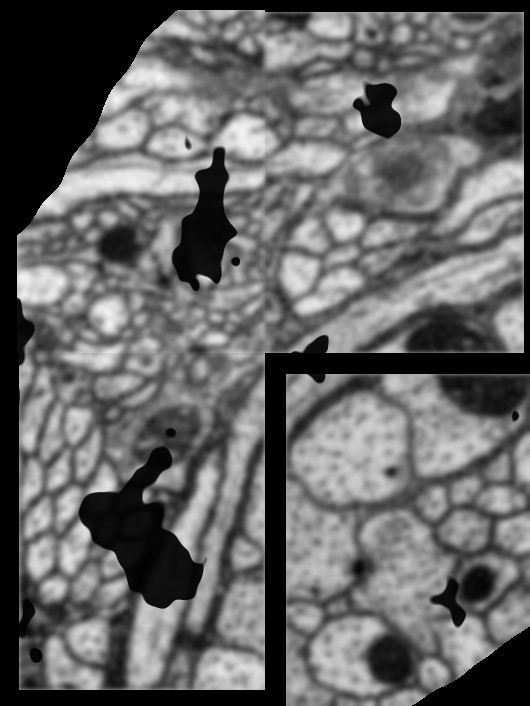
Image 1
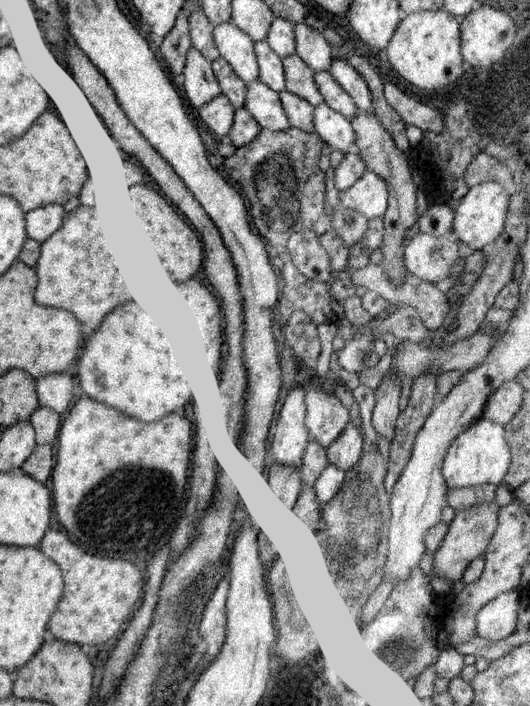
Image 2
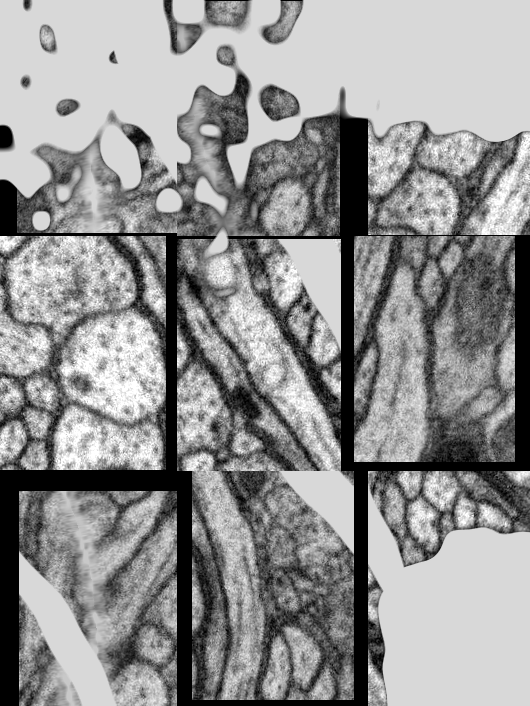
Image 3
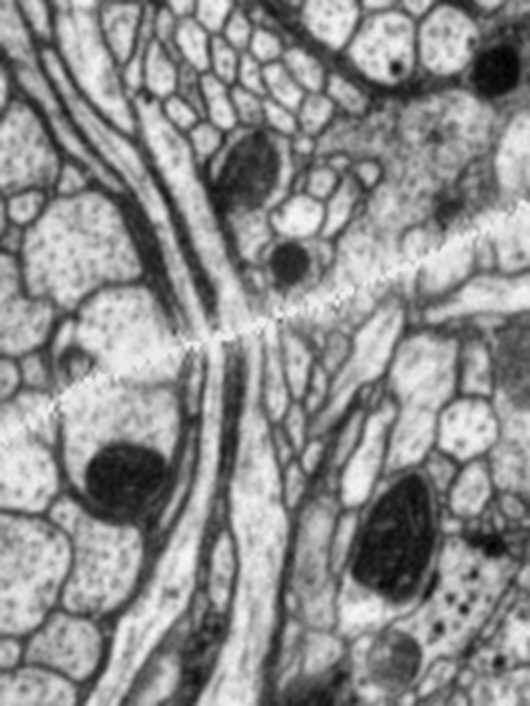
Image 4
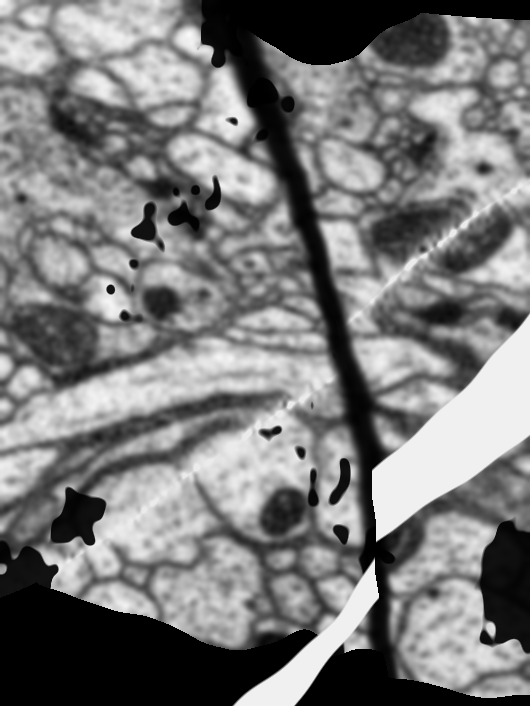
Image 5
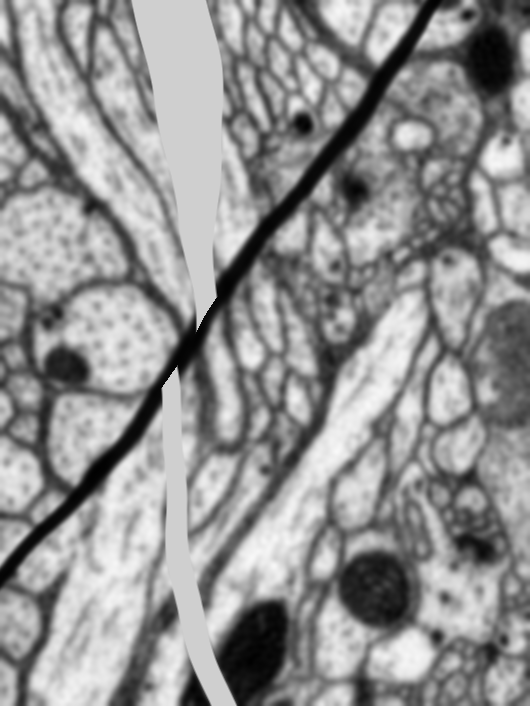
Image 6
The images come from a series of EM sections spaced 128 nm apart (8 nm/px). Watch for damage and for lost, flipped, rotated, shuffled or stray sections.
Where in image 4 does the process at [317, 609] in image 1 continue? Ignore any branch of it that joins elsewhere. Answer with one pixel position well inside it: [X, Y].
[23, 207]

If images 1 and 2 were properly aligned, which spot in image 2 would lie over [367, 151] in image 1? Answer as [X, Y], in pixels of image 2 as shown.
[382, 562]

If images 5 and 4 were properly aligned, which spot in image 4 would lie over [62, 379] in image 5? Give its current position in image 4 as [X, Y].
[208, 172]

